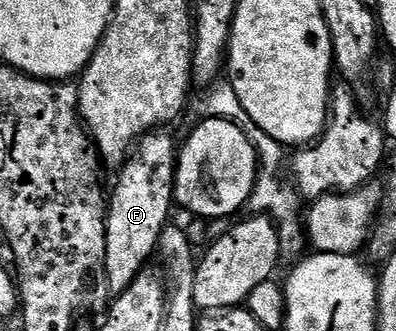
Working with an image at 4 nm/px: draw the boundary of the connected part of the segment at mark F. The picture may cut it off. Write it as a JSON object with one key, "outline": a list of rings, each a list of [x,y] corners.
{"outline":[[[169,133],[142,137],[116,174],[117,184],[107,199],[105,217],[105,276],[110,296],[125,292],[146,270],[145,262],[158,254],[161,234],[170,226],[169,210],[174,210],[173,176],[177,170],[178,148]]]}

